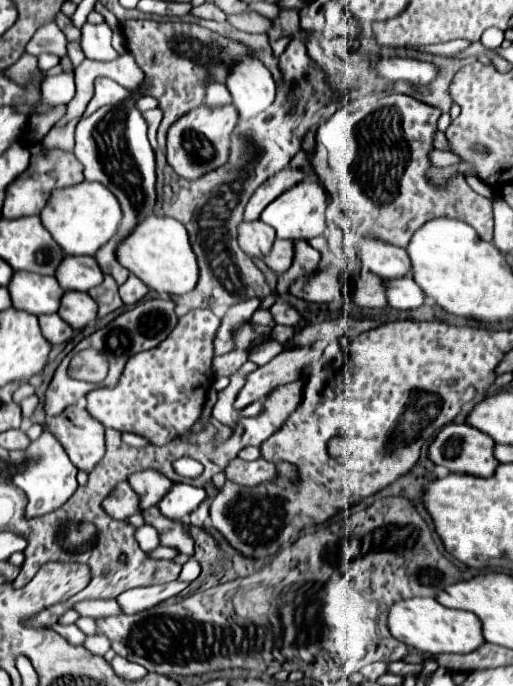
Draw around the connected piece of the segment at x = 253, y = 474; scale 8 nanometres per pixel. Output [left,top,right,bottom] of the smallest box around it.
[224,459,276,485]

